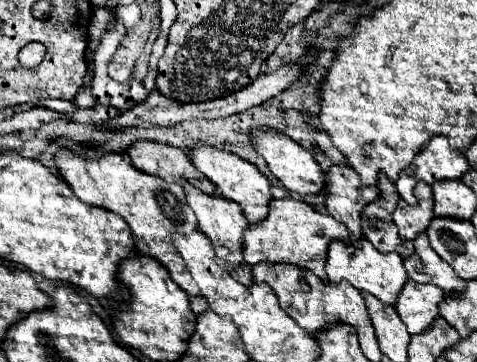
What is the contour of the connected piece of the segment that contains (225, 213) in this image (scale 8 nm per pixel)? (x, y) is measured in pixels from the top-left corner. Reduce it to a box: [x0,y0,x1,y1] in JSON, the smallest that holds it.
[182,182,248,252]

